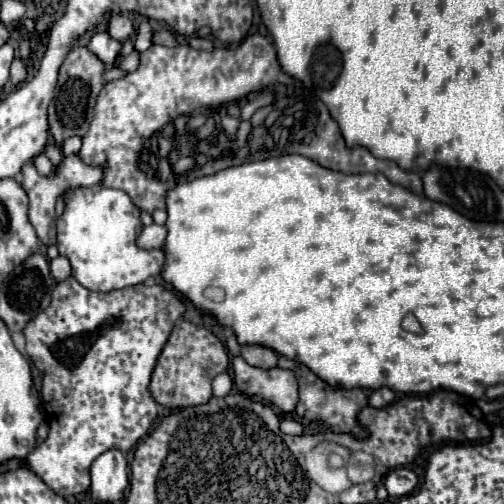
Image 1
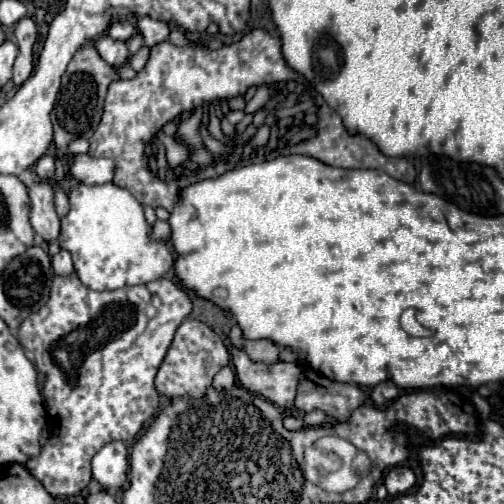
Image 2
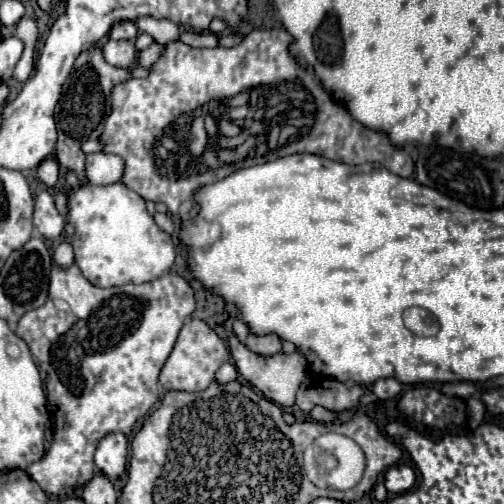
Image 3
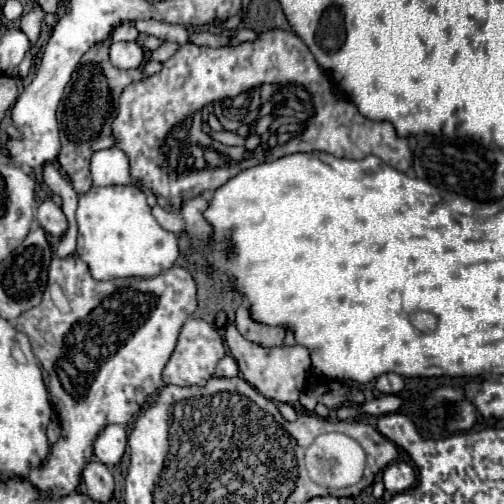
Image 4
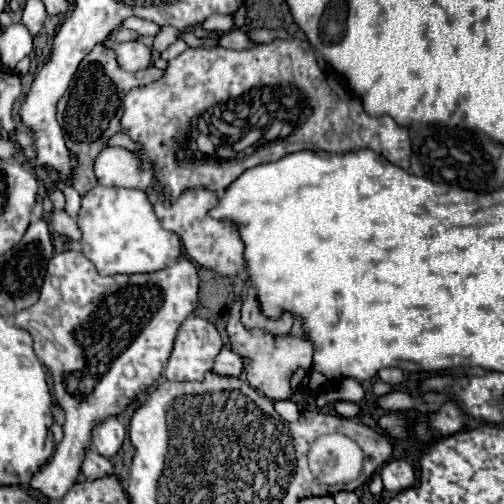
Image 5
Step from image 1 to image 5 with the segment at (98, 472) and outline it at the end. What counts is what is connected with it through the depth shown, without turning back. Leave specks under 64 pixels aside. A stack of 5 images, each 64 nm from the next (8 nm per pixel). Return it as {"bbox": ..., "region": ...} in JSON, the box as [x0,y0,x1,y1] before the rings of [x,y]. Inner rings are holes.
{"bbox":[92,416,126,456],"region":[[[108,416],[100,424],[94,426],[92,430],[92,446],[102,454],[102,456],[114,456],[118,448],[122,446],[126,434],[126,426],[118,416]]]}

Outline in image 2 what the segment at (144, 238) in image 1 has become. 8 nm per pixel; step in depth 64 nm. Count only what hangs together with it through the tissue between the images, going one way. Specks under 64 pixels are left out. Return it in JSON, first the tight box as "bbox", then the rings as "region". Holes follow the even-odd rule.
{"bbox":[152,220,170,240],"region":[[[156,220],[152,228],[152,238],[154,240],[168,240],[170,238],[170,224],[166,220]]]}

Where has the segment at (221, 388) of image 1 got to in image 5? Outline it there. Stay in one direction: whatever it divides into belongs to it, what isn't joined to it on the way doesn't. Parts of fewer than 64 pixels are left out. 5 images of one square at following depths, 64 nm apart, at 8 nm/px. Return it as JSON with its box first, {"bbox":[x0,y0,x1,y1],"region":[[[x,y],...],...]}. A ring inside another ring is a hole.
{"bbox":[214,346,246,376],"region":[[[222,346],[220,354],[216,356],[214,362],[214,372],[222,374],[222,376],[240,376],[244,372],[246,366],[246,358],[236,354],[230,346]]]}

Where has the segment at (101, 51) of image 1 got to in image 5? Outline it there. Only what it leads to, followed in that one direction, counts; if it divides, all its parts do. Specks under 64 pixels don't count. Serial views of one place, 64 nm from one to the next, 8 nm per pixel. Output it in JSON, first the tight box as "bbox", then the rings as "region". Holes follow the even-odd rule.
{"bbox":[116,40,152,72],"region":[[[140,40],[124,42],[124,44],[118,44],[116,58],[118,58],[118,64],[126,72],[146,70],[146,68],[152,66],[152,48],[146,46],[144,42],[140,42]]]}

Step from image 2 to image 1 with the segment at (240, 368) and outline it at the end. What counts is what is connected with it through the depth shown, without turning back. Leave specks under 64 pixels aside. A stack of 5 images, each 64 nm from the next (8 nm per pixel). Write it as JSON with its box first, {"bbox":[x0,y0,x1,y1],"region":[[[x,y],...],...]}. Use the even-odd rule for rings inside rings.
{"bbox":[232,356,298,414],"region":[[[242,356],[232,358],[234,384],[238,392],[246,396],[260,396],[264,402],[278,406],[284,414],[294,412],[298,400],[298,382],[292,370],[284,368],[256,368],[250,366]]]}

